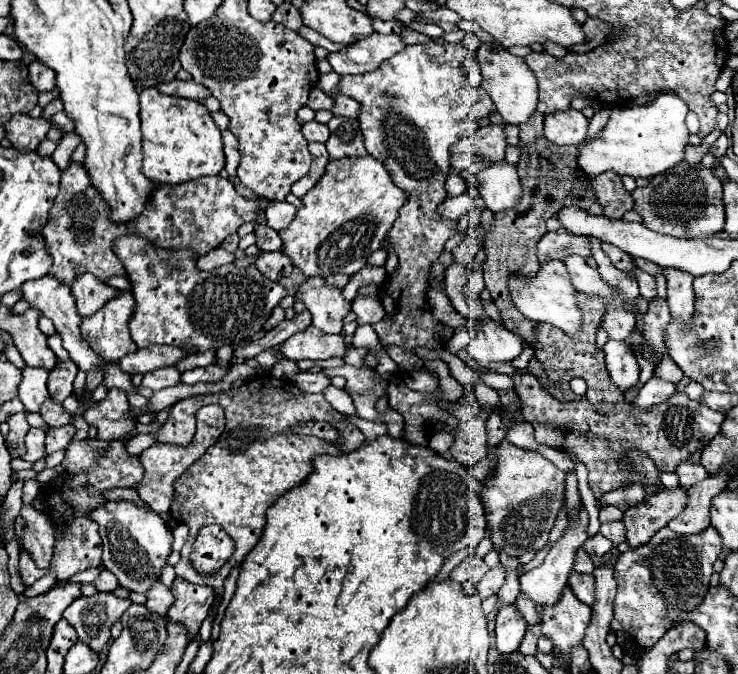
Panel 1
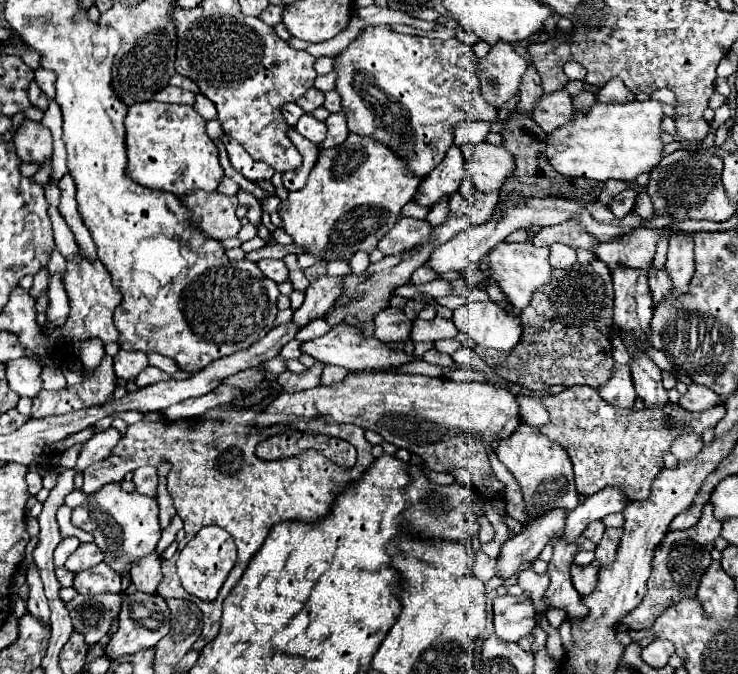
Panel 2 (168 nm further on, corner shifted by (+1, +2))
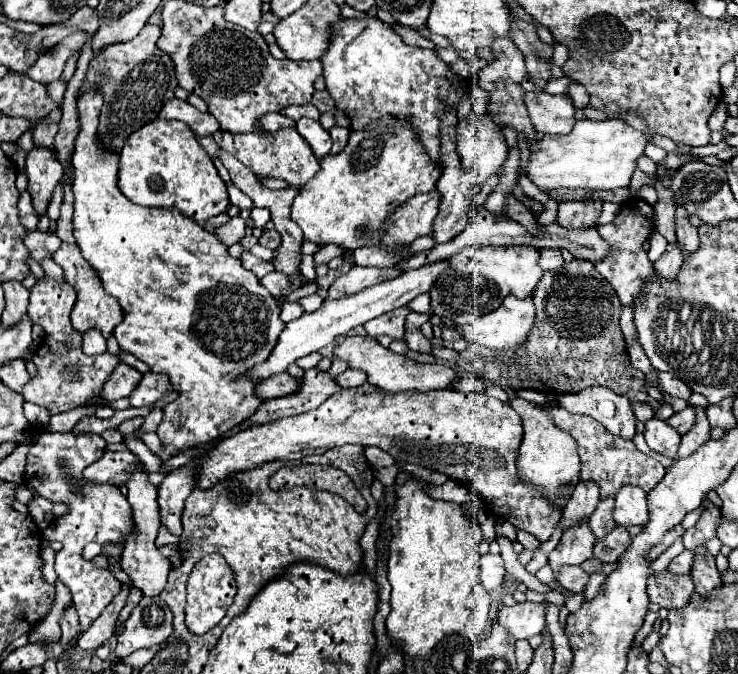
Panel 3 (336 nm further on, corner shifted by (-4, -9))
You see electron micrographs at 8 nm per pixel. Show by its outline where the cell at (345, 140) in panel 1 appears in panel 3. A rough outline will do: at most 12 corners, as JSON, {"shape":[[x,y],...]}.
{"shape":[[332,127],[334,141],[330,153],[336,155],[346,147],[350,131],[346,127]]}

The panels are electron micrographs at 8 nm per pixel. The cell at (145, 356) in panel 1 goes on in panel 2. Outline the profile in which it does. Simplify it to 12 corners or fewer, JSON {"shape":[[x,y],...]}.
{"shape":[[119,350],[113,358],[115,376],[135,380],[147,366],[143,352]]}

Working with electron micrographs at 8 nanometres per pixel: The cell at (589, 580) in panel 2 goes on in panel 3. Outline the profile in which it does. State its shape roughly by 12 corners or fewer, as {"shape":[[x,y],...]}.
{"shape":[[562,567],[558,581],[582,593],[590,575],[582,567]]}

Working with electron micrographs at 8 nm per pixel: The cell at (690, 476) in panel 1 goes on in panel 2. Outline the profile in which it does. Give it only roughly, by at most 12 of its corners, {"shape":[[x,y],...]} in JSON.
{"shape":[[681,434],[671,444],[679,462],[691,460],[701,448],[699,434]]}

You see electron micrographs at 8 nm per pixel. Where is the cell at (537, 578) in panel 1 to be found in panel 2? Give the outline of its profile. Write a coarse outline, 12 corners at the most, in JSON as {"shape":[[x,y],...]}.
{"shape":[[615,486],[587,496],[569,512],[563,538],[575,542],[587,524],[623,512],[629,498]]}

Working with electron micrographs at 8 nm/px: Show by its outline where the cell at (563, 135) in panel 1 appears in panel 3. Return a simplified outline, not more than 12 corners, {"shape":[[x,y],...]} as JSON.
{"shape":[[530,91],[524,97],[542,135],[566,135],[574,125],[570,95]]}

